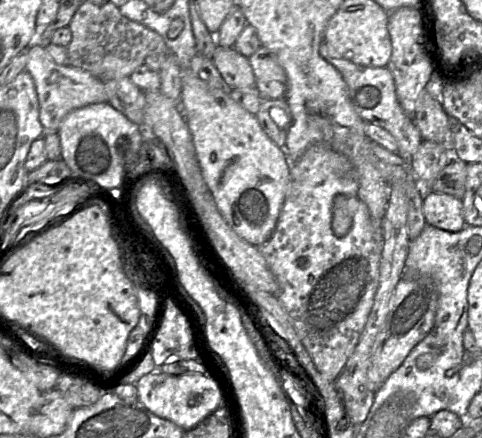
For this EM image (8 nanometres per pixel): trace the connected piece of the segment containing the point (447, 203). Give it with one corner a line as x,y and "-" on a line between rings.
429,192
423,198
423,215
428,225
448,232
465,226
462,200
450,195

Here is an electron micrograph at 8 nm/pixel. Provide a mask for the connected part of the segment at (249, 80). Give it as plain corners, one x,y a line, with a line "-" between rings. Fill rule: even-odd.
216,46
212,60
229,89
255,87
249,59
234,47

